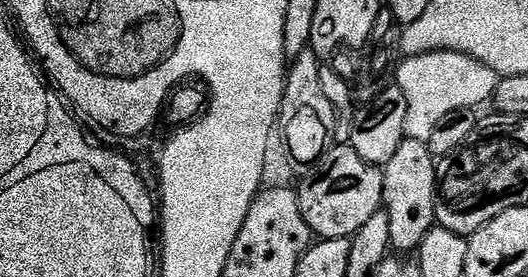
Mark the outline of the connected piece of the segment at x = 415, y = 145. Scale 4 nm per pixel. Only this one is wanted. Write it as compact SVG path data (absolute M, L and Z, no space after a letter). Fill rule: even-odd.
M403 139L400 149L392 153L392 161L384 164L382 202L388 215L390 246L395 252L417 252L426 234L436 226L434 198L437 176L436 157L421 139Z

